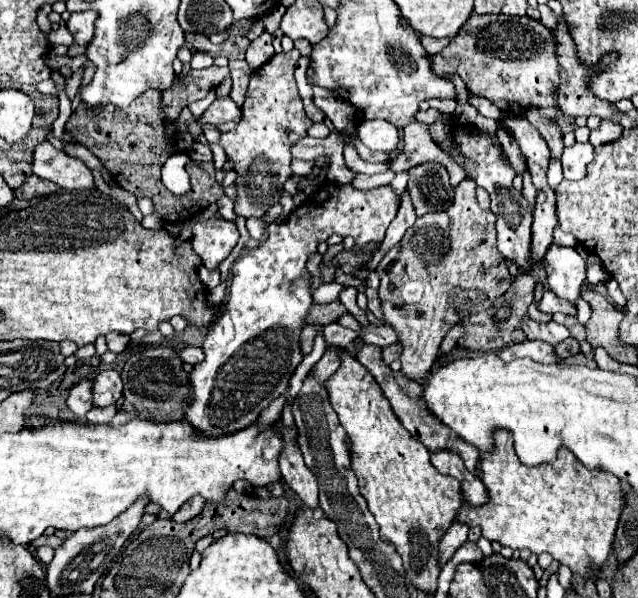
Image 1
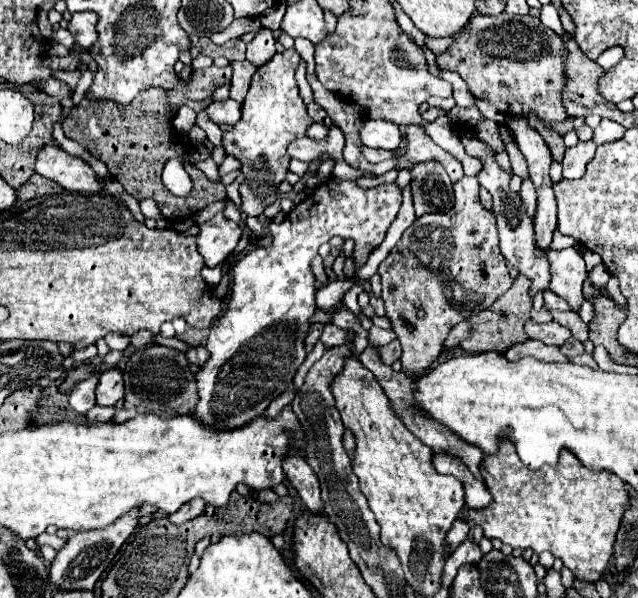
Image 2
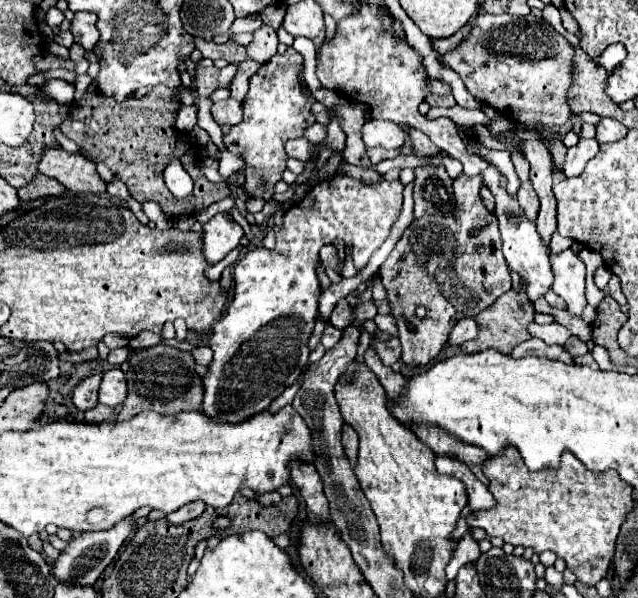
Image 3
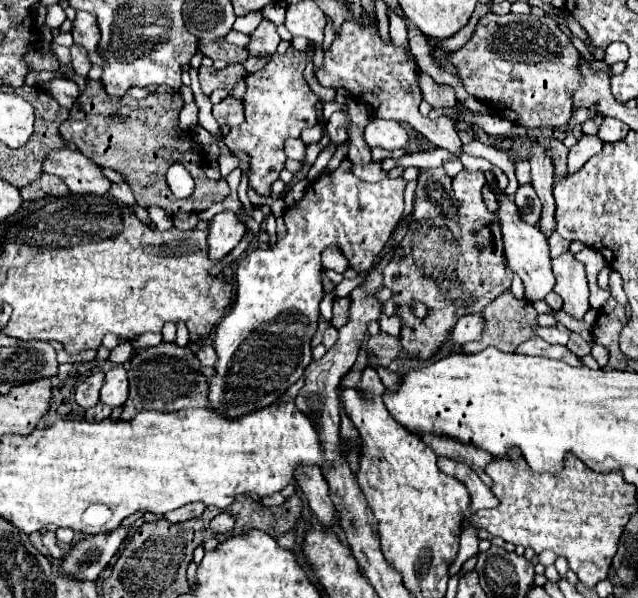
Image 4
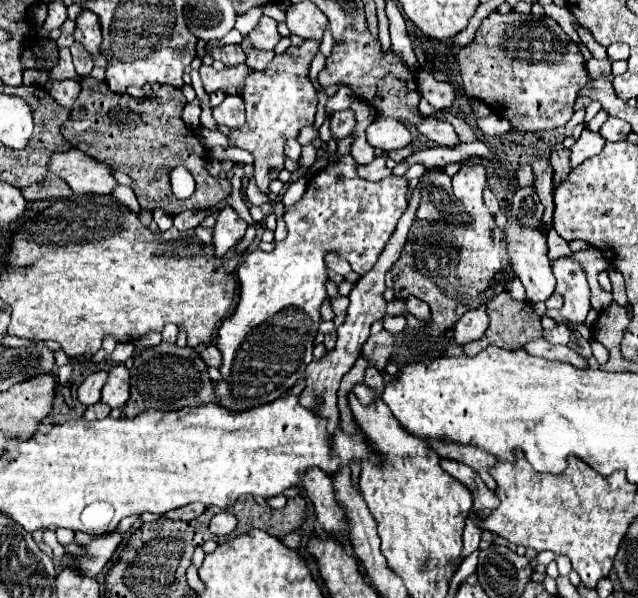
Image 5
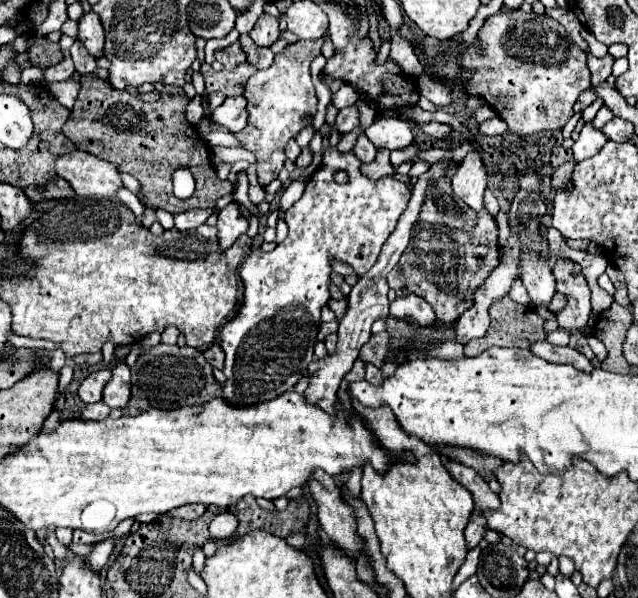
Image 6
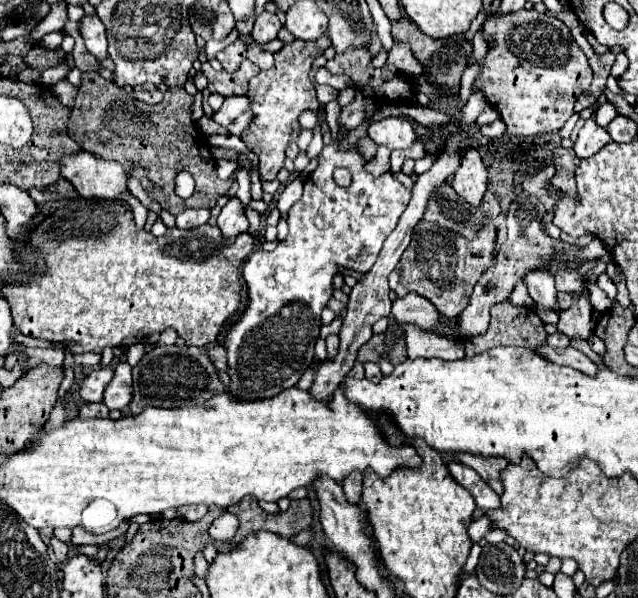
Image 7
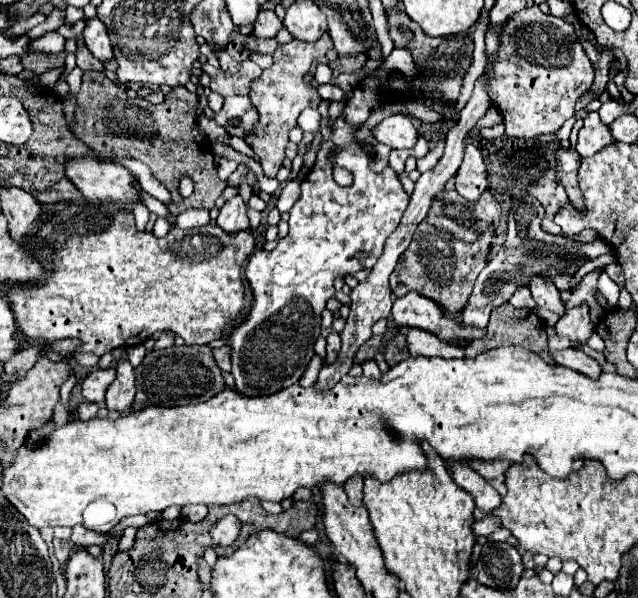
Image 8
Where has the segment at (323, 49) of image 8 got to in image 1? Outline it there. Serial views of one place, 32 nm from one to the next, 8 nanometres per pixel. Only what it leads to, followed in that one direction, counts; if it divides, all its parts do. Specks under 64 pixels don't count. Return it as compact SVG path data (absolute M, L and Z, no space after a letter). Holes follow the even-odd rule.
M294 48L286 54L274 54L264 66L252 72L246 100L242 106L240 124L226 134L220 134L218 144L224 148L232 170L238 174L234 180L236 200L234 212L242 218L264 218L268 208L280 202L284 182L294 176L290 170L290 146L306 136L312 120L304 112L296 80L292 78L300 52Z

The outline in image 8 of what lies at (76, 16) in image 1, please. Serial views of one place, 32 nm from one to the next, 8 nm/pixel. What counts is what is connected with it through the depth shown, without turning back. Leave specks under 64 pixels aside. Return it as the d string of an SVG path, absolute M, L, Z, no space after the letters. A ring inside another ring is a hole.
M98 18L86 20L86 28L84 28L82 36L84 36L86 48L94 54L94 58L98 58L100 62L106 62L112 58L112 46L108 40L108 32Z

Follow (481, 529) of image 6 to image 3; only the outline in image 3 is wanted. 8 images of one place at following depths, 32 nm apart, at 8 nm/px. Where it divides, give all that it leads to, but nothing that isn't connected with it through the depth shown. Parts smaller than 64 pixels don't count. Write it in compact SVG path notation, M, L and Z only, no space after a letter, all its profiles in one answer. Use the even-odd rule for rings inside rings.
M468 532L464 538L462 538L462 544L458 544L456 548L456 554L450 558L450 564L446 566L446 582L454 580L456 578L456 572L468 564L468 562L476 562L480 558L480 548L478 548L478 542L472 538L472 534Z

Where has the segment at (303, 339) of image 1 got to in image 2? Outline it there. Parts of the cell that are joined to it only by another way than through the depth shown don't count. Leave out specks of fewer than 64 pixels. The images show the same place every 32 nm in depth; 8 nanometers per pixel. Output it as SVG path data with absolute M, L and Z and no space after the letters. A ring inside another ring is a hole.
M314 323L311 325L304 340L307 353L313 350L316 342L320 339L323 328L324 325L320 323Z

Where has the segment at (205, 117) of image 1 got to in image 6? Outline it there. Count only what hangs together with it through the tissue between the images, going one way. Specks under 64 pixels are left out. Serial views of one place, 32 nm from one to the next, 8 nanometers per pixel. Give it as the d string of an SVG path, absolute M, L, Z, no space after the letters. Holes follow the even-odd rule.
M232 96L226 98L222 102L222 106L218 106L212 112L212 120L220 126L226 126L230 132L240 132L248 120L246 114L246 100L244 96Z

